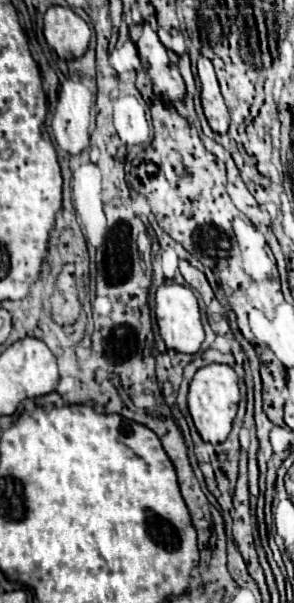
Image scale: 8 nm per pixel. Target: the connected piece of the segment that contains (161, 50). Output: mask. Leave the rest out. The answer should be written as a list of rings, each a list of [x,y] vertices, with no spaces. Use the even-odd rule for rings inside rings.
[[[148,22],[142,24],[142,34],[136,40],[136,48],[140,54],[140,62],[146,68],[148,76],[154,84],[154,92],[170,104],[174,100],[184,98],[184,94],[186,94],[184,80],[182,80],[176,64],[170,64],[164,44],[160,42],[158,34],[150,28]]]

